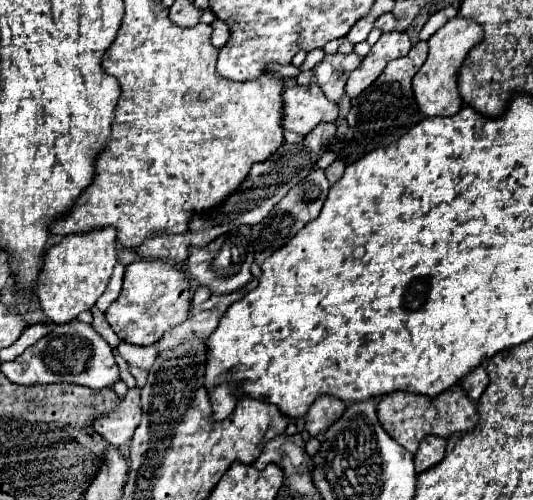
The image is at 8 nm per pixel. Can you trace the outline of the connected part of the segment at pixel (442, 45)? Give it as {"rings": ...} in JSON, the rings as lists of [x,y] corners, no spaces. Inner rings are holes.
{"rings":[[[454,16],[428,40],[428,58],[424,66],[412,78],[412,90],[418,104],[418,110],[424,116],[452,116],[462,108],[462,98],[456,86],[456,72],[466,58],[468,50],[478,44],[482,38],[482,28],[476,22],[470,22],[462,16]]]}

